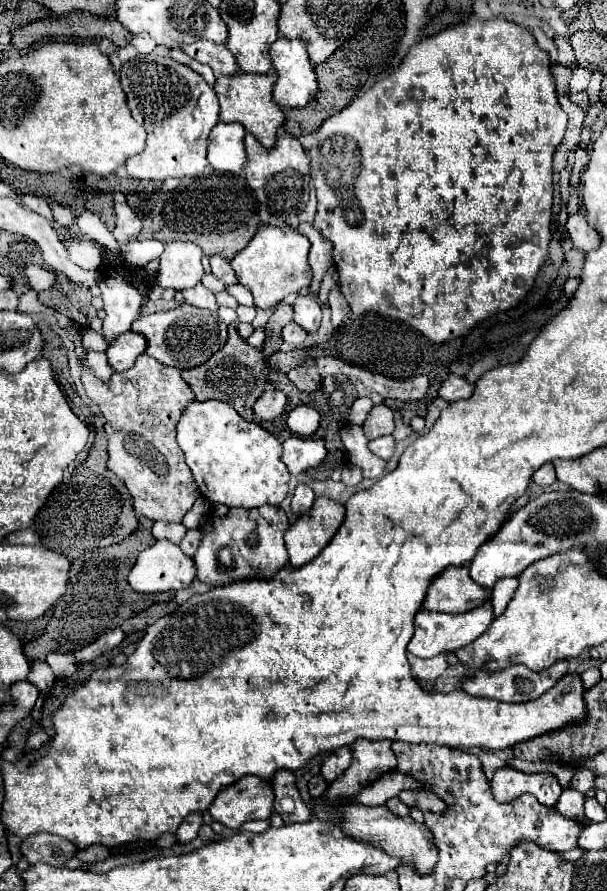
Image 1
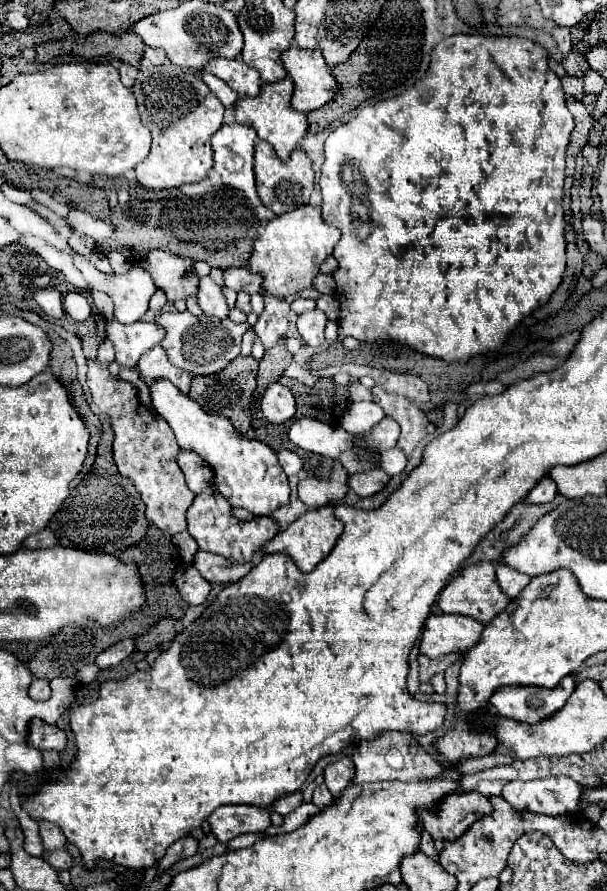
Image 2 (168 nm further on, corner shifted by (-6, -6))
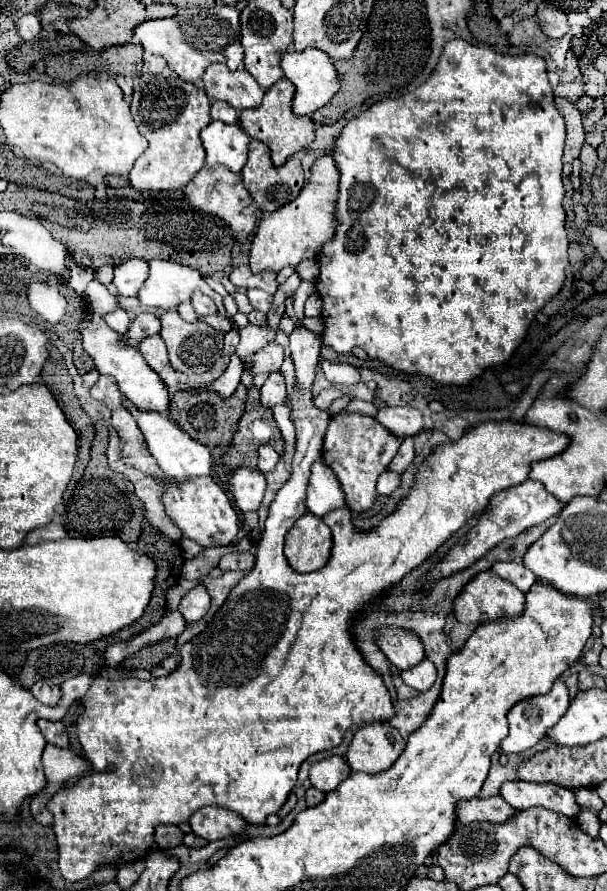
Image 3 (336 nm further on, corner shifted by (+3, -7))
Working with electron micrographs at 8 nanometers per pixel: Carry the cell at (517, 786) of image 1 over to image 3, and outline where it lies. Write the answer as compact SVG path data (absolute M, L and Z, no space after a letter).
M505 782L501 786L501 798L515 810L527 810L537 806L565 814L567 818L575 818L581 812L581 808L575 804L573 792L553 782Z

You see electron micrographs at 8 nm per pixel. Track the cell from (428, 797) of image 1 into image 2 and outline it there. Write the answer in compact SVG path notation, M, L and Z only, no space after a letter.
M468 791L468 793L452 793L448 795L440 807L438 813L420 813L424 829L432 835L432 839L442 839L442 841L454 841L462 837L466 829L474 821L478 821L484 815L492 813L492 803L488 797L480 795L478 791Z

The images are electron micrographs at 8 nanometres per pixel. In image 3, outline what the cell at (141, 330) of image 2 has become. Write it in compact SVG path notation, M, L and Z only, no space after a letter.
M139 314L131 322L127 334L123 334L119 338L127 346L139 346L147 336L159 334L159 330L161 330L161 324L159 324L159 318L157 316L153 316L153 314Z

